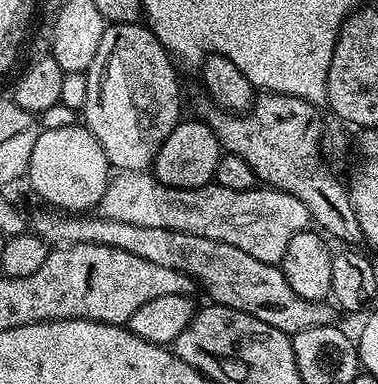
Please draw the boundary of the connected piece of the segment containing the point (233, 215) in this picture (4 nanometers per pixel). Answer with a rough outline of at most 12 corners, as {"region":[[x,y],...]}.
{"region":[[147,171],[110,180],[109,221],[173,229],[282,264],[311,214],[256,185],[171,188]]}

